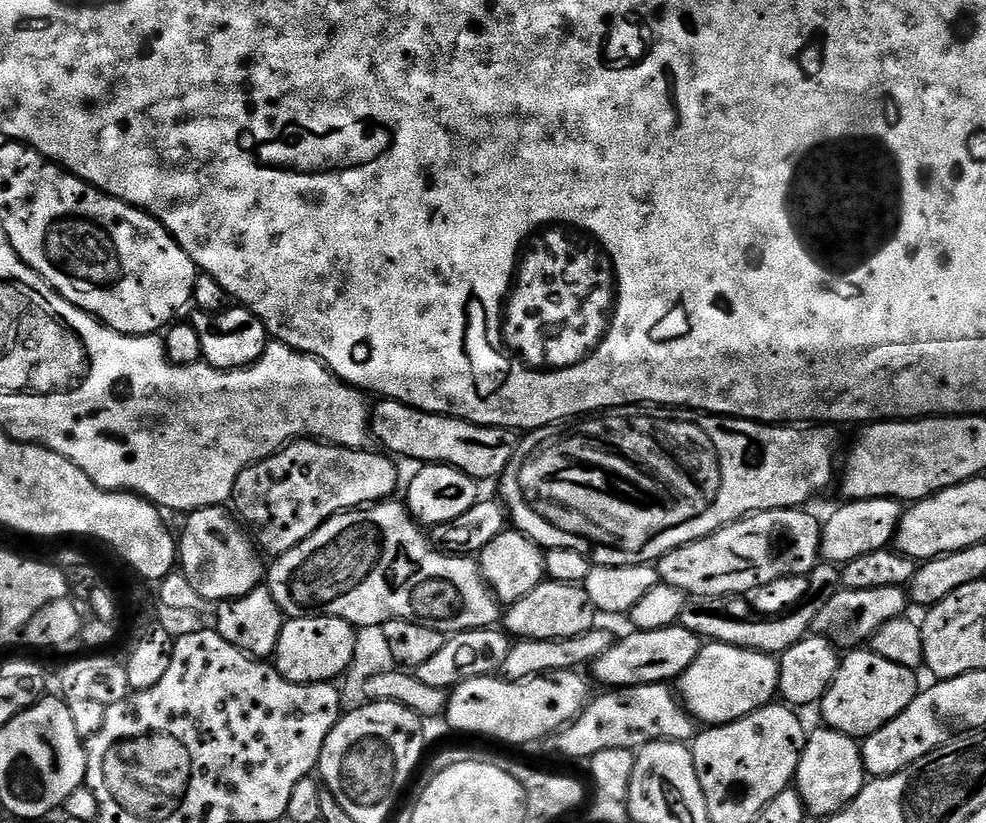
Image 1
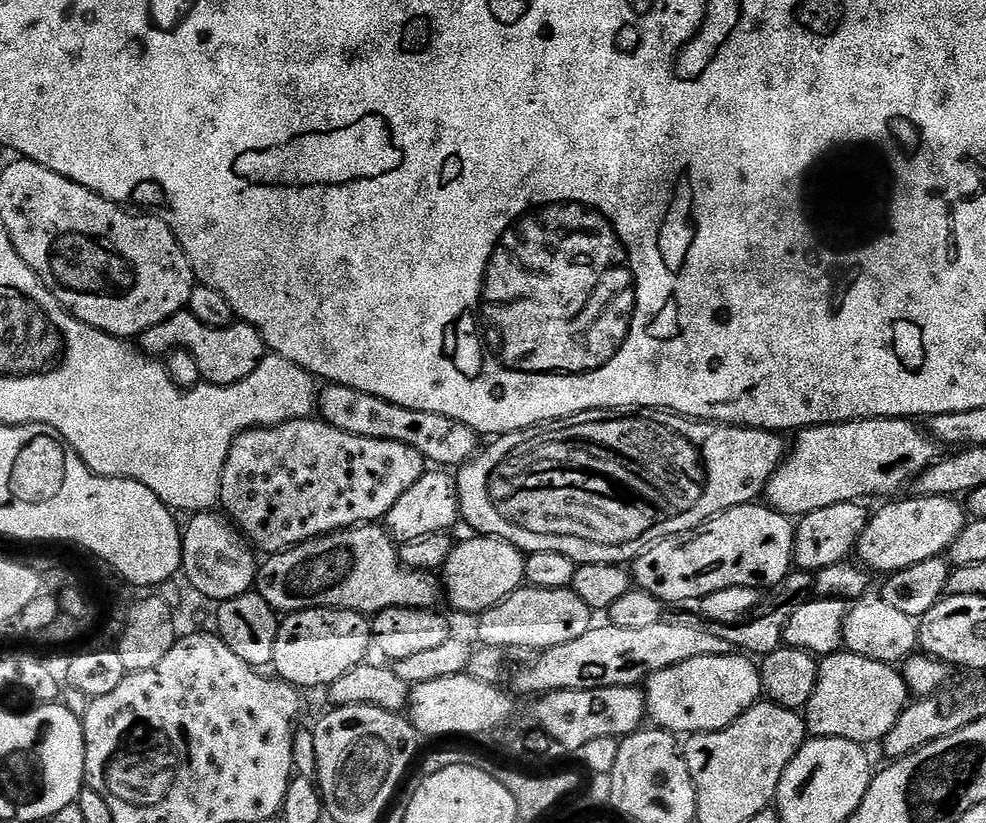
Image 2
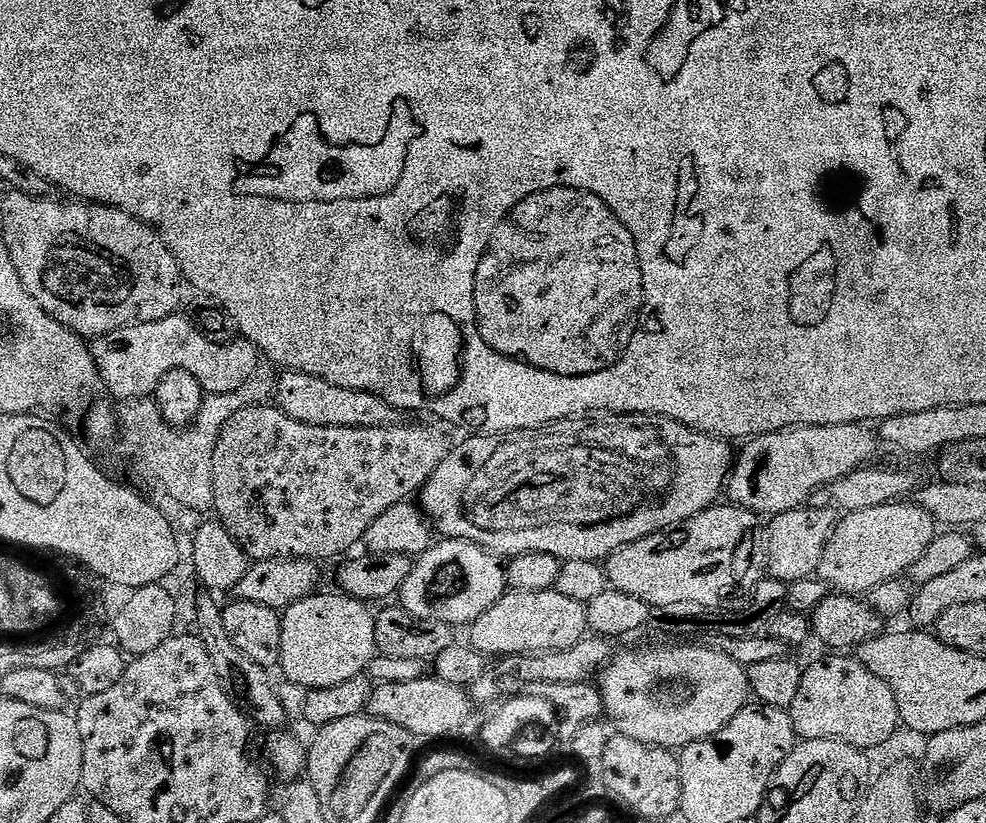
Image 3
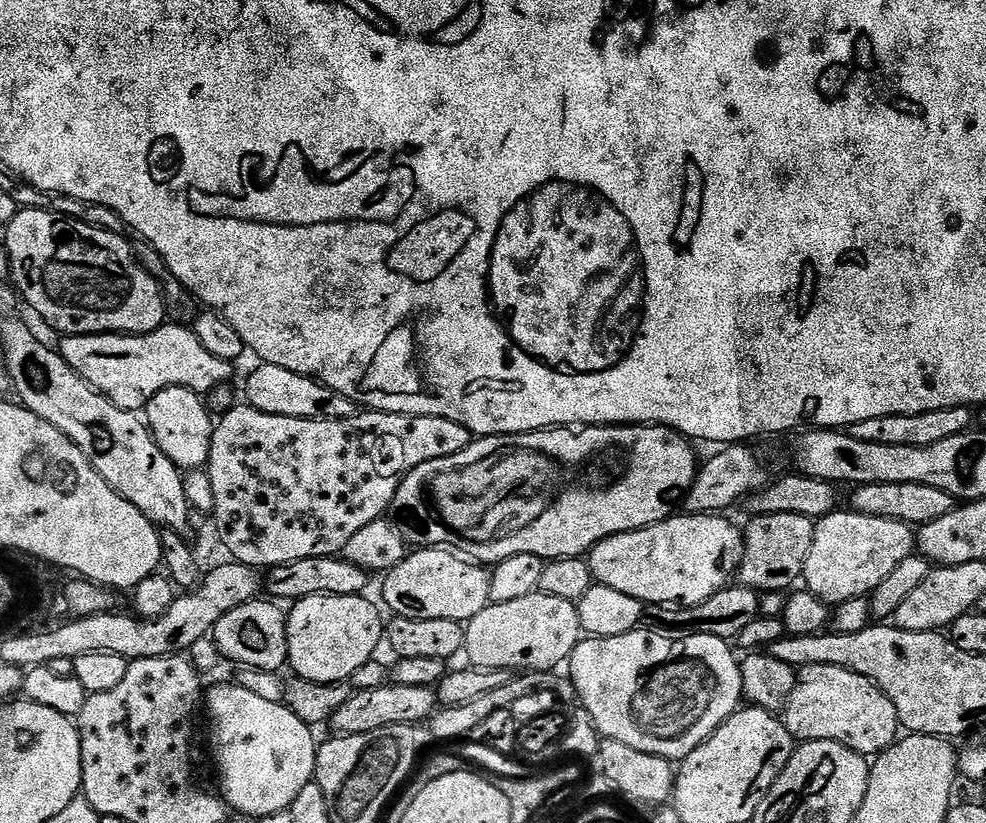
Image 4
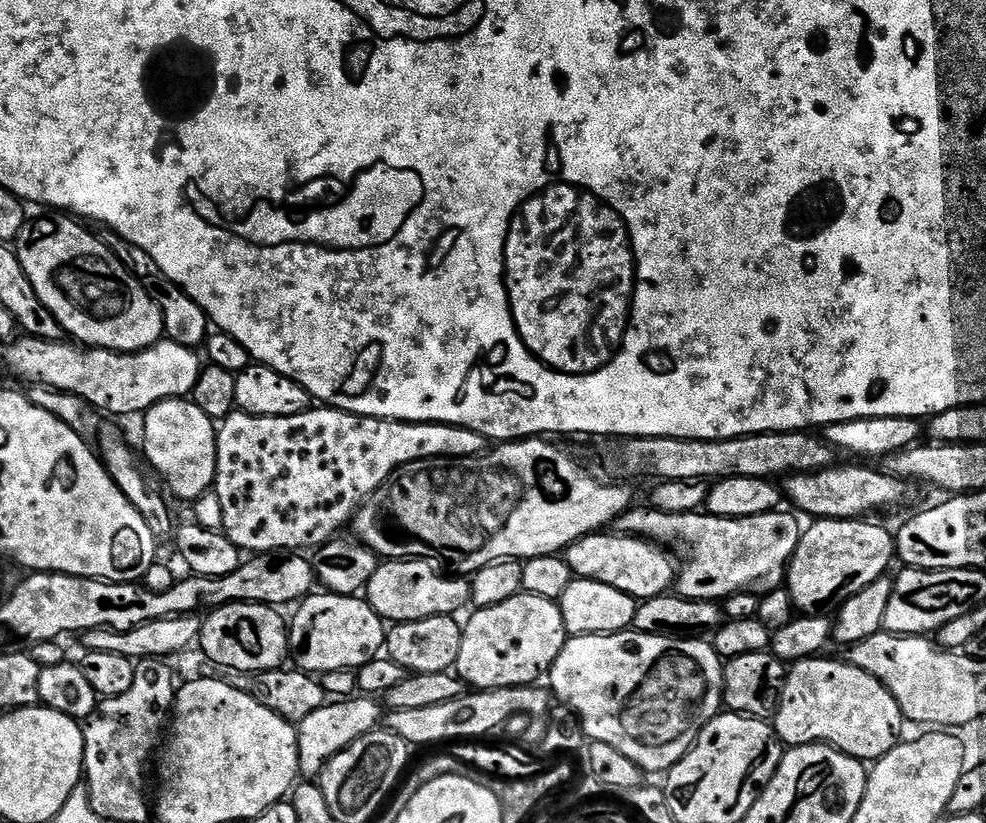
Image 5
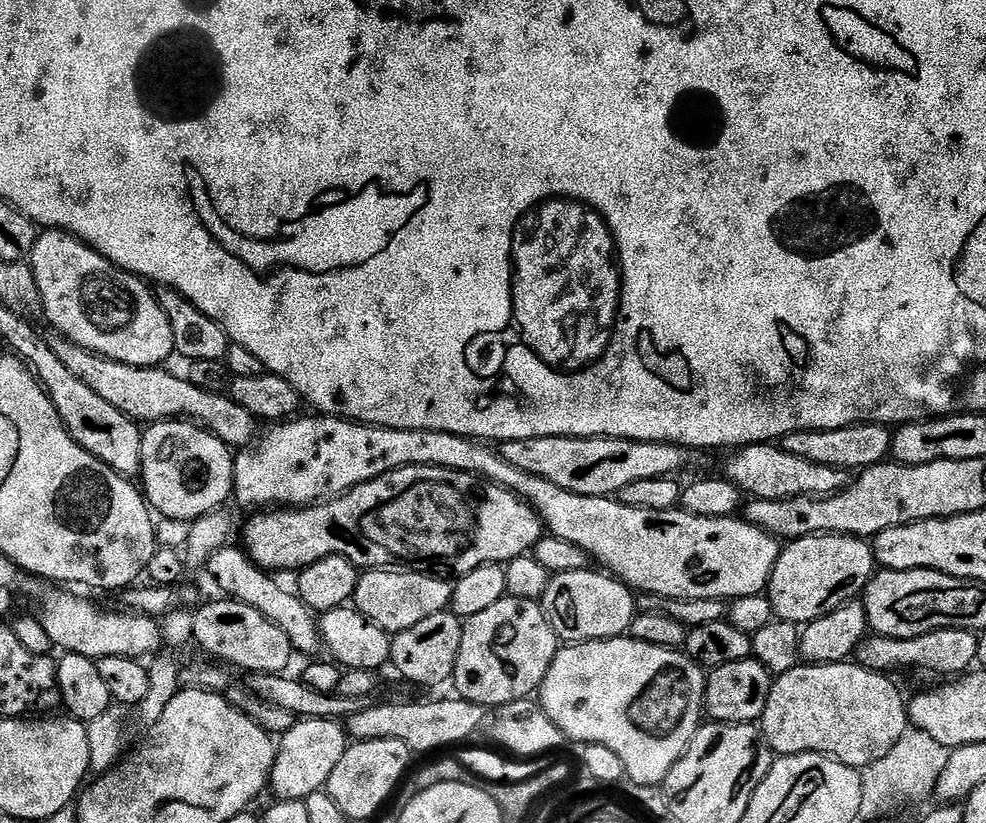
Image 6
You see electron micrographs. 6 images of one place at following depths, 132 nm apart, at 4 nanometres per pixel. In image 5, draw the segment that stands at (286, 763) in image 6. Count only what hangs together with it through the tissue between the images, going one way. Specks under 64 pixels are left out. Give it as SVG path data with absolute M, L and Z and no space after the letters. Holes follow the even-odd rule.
M344 698L339 702L329 702L324 707L314 710L310 718L299 721L298 724L300 776L319 777L324 767L339 752L349 748L355 740L362 738L367 732L377 731L381 720L381 705L372 698Z

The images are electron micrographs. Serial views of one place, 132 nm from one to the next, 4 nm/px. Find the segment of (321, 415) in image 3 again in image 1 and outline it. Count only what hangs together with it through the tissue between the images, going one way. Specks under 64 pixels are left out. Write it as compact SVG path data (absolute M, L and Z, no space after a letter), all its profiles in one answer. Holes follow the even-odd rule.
M380 398L375 402L377 404L373 403L370 408L371 435L375 439L377 436L385 444L383 447L397 457L409 456L424 464L448 464L452 468L461 468L473 480L483 482L491 476L492 479L499 477L516 451L518 436L511 428L471 424L459 416L411 408L401 400Z

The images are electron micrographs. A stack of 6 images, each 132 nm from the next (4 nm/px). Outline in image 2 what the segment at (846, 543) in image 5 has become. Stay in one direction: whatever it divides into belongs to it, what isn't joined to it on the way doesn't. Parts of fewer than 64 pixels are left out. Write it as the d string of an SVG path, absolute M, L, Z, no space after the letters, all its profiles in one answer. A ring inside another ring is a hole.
M913 495L911 499L893 499L888 502L893 504L886 505L877 516L875 513L869 519L858 545L858 560L863 567L876 574L901 572L918 562L944 556L954 538L962 534L966 523L966 508L959 499L917 495Z

